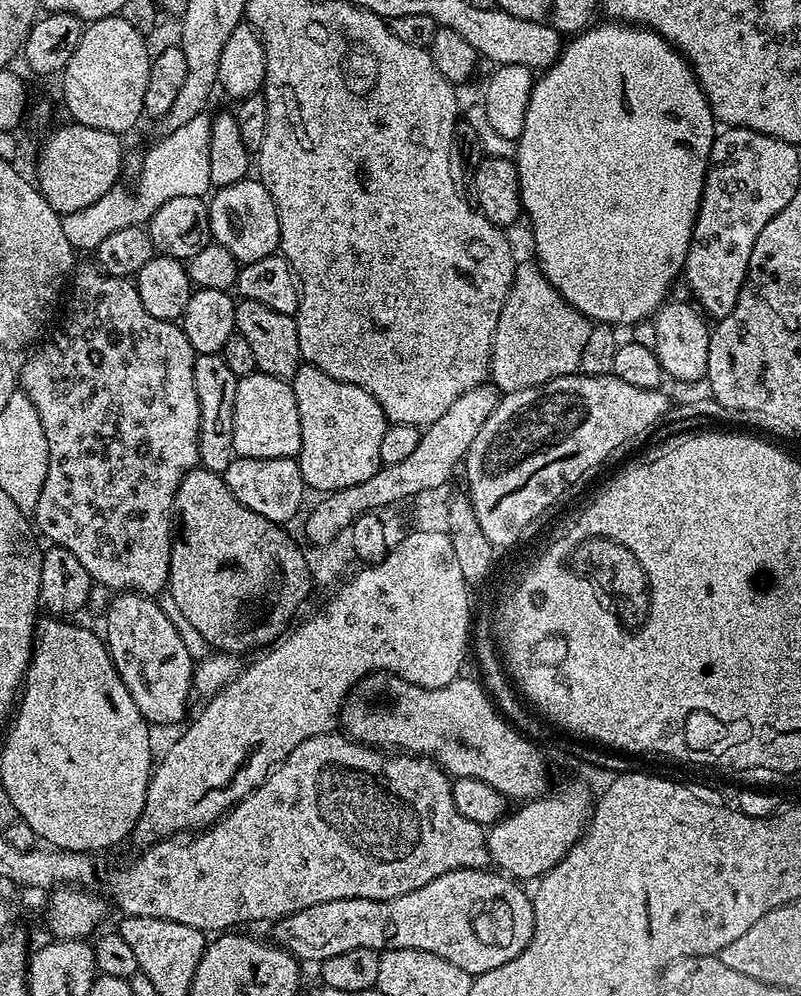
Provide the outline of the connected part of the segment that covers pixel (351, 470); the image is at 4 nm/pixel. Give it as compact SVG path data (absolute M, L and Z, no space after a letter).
M301 363L299 370L290 378L294 390L294 402L298 402L298 422L302 426L302 446L298 463L305 485L316 494L327 494L346 490L350 486L358 486L366 482L366 478L374 478L376 471L382 467L380 450L382 434L386 434L389 422L384 416L382 406L362 386L354 386L350 382L342 382L338 378L330 378L313 364Z

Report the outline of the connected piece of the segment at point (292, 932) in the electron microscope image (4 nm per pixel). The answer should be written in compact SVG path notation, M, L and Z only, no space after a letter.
M459 868L398 898L338 898L334 902L318 902L318 906L306 906L306 910L298 910L292 916L283 916L281 920L275 921L271 925L271 939L301 962L319 962L334 958L334 954L359 948L369 948L378 953L422 950L426 954L438 954L438 958L446 958L446 962L454 962L454 966L466 970L475 978L518 958L534 934L532 897L519 887L523 888L515 879L496 870Z

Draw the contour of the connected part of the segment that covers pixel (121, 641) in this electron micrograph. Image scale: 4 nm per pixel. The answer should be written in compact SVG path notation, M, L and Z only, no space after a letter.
M121 591L112 600L112 609L108 612L108 636L106 643L112 655L114 666L126 682L138 710L144 715L149 725L176 724L188 712L188 692L193 691L192 673L194 661L186 650L182 638L178 638L178 630L174 630L174 622L162 614L159 603L151 596L142 596L139 592Z

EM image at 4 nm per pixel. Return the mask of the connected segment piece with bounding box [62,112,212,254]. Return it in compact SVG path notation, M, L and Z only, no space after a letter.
M208 112L190 118L186 126L161 135L160 141L142 156L140 174L135 177L136 192L117 186L111 188L98 202L90 202L86 210L65 212L62 216L62 230L66 239L77 253L95 253L98 245L117 230L126 230L126 226L147 225L148 219L170 198L190 198L204 196L212 188L210 182L210 126L212 116Z

